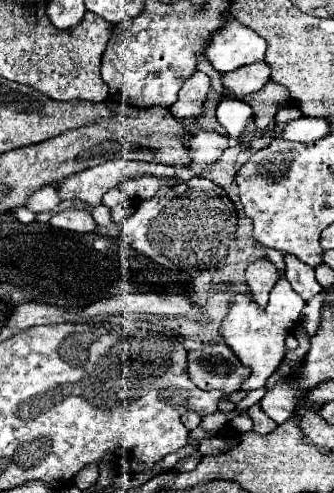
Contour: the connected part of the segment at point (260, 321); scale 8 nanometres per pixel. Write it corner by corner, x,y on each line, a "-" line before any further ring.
281,277
269,293
269,305
263,311
257,307
257,303
253,303
253,299
247,301
247,311
229,311
227,319
221,323
223,339
241,359
241,363
245,363
253,371
251,377
243,383
243,389
265,387
267,379
285,357
285,337
289,335
293,325
299,325
303,307
305,301
289,287
289,281

